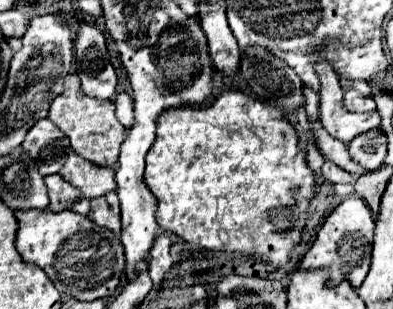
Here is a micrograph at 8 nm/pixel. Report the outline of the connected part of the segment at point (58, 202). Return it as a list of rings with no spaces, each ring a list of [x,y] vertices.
[[[47,175],[45,185],[49,191],[49,209],[51,211],[65,211],[71,209],[71,203],[79,197],[79,191],[63,181],[59,175]]]

